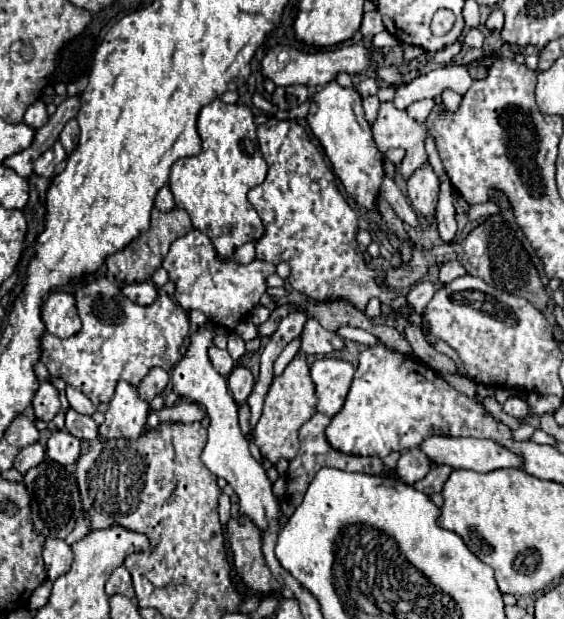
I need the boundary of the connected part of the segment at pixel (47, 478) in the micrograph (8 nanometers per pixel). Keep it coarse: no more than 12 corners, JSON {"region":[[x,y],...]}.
{"region":[[48,457],[24,475],[34,531],[66,539],[82,513],[70,469]]}

